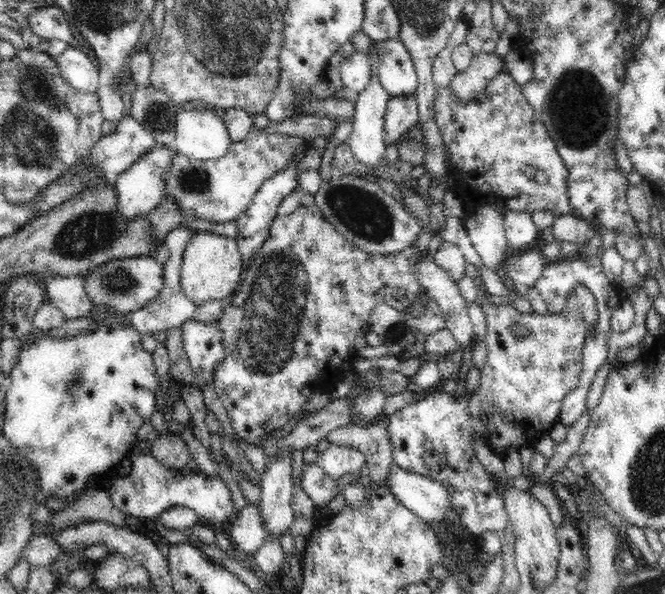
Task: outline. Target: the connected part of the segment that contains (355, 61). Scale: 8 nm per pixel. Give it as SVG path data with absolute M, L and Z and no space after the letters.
M355 51L346 57L339 67L341 82L346 92L353 97L358 96L370 82L372 67L370 67L368 53Z

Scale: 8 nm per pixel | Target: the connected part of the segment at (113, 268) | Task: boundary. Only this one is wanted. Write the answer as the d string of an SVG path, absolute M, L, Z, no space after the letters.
M158 257L115 258L98 266L90 267L82 275L88 299L96 305L104 305L118 313L142 310L150 300L154 300L164 282L164 267Z

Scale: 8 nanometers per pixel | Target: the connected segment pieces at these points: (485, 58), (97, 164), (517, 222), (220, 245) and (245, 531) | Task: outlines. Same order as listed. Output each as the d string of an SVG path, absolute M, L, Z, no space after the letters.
M494 53L475 54L464 72L459 72L449 84L450 92L459 104L468 104L482 92L493 76L504 72L503 57Z
M128 112L124 113L121 116L121 119L117 122L117 127L112 134L102 135L95 143L94 146L89 150L85 155L87 162L94 167L94 169L102 170L102 173L107 176L107 179L115 184L115 181L118 179L118 176L128 170L136 159L139 159L144 153L155 149L158 145L164 145L163 143L158 143L157 140L148 132L144 126L142 126L134 117L130 116Z
M508 212L503 218L507 246L512 252L524 252L537 241L540 230L534 223L533 214L528 212Z
M199 232L189 242L182 259L180 270L184 294L196 307L209 301L223 300L233 296L243 278L244 263L235 238L220 236L212 232Z
M247 503L237 512L230 526L230 539L243 558L249 558L264 544L266 529L258 503Z

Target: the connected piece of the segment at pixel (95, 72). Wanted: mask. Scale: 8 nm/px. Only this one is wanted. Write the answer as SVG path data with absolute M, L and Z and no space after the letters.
M78 48L64 49L54 58L60 69L60 76L76 90L83 93L96 93L99 83L99 70L96 61Z

